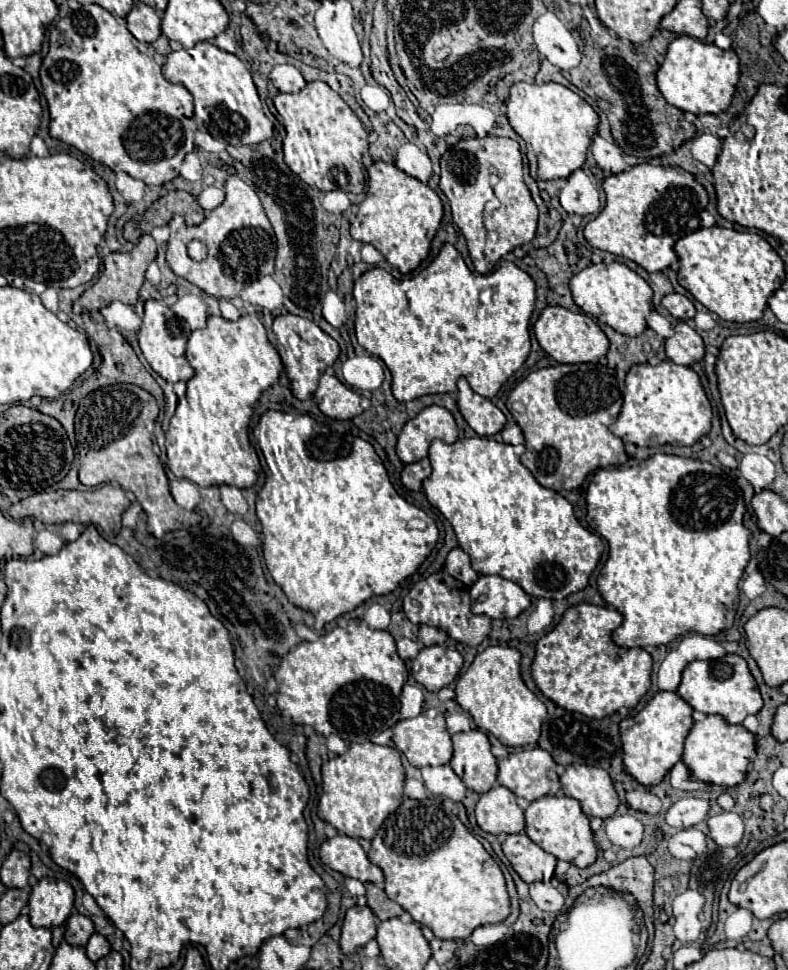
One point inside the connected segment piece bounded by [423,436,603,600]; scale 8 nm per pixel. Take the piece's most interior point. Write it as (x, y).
(510, 525)

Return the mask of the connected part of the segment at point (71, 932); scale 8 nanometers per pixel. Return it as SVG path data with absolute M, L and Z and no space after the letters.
M71 914L65 924L65 942L71 946L85 946L93 932L95 930L93 930L93 922L89 916Z

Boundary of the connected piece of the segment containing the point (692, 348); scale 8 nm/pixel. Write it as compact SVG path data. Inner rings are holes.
M679 322L675 326L675 334L665 340L665 354L675 364L691 366L695 362L701 362L705 356L703 340L691 326L687 326L685 322Z

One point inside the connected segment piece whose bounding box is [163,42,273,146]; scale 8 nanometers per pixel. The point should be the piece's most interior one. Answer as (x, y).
(226, 99)

